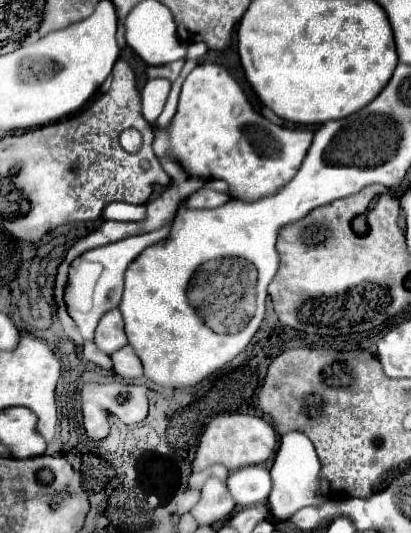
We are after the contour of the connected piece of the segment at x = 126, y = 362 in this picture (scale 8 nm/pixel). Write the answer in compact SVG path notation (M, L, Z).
M125 346L117 350L113 356L113 372L121 378L141 378L143 376L143 364L137 358L135 350L131 346Z

